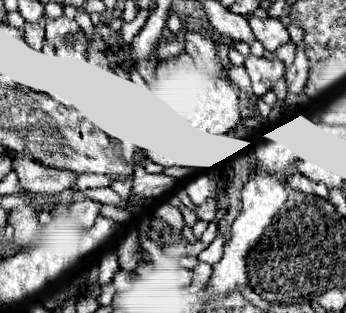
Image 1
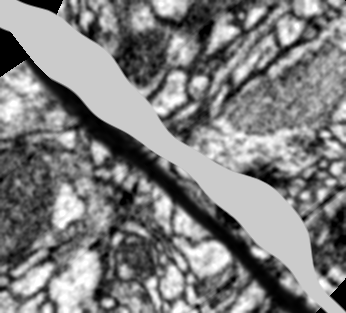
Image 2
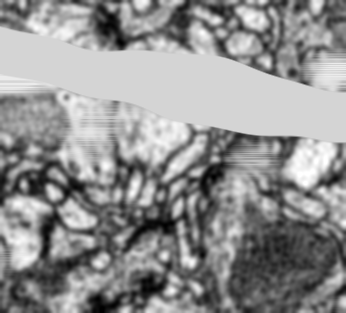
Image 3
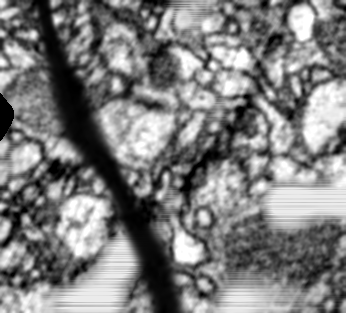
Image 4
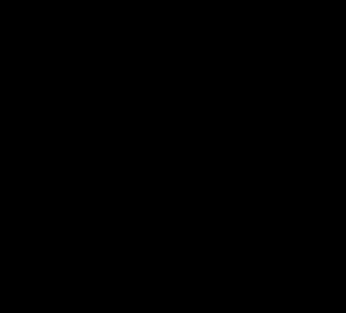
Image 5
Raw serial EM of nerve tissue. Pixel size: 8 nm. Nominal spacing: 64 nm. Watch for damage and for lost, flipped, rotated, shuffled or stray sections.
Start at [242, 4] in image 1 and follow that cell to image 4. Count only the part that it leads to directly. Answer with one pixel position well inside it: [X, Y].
[213, 22]

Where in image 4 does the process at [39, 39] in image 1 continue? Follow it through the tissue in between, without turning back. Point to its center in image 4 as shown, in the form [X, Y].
[29, 36]

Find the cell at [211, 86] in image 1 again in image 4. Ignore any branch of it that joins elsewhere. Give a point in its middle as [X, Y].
[133, 137]

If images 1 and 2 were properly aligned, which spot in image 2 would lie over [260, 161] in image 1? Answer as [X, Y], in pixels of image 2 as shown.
[83, 233]

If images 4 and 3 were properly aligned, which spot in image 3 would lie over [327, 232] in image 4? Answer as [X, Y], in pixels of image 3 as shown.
[320, 250]

